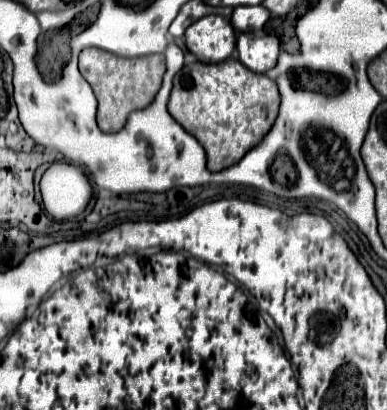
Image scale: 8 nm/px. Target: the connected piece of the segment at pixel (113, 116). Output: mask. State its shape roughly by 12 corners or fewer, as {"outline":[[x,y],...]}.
{"outline":[[97,47],[79,71],[115,133],[157,95],[165,55],[127,59]]}

